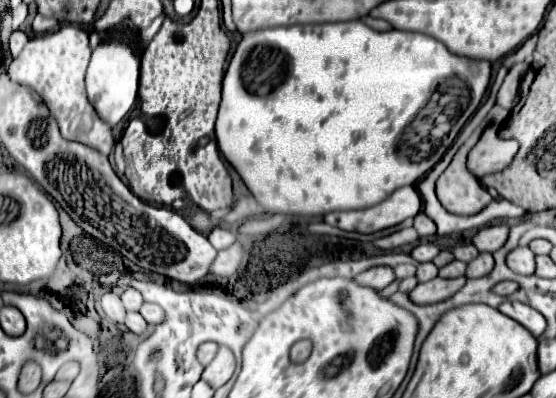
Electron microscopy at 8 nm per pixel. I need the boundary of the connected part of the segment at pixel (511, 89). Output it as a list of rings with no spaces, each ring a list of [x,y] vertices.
[[[526,62],[514,64],[514,66],[510,68],[510,72],[508,72],[508,76],[506,76],[506,80],[504,80],[500,92],[498,92],[498,100],[496,100],[496,104],[504,106],[504,108],[510,108],[510,110],[518,104],[520,80],[524,78],[526,70],[528,70],[528,64],[526,64]]]

